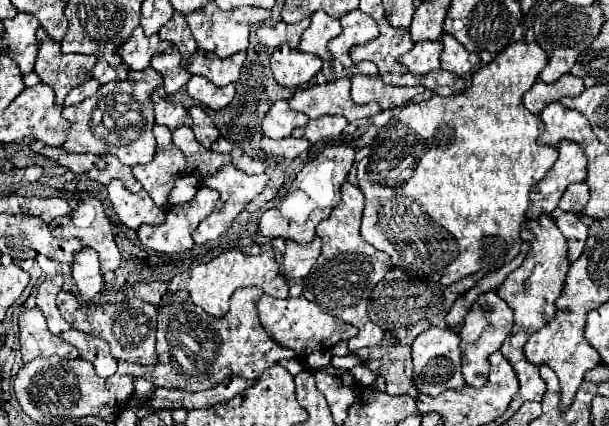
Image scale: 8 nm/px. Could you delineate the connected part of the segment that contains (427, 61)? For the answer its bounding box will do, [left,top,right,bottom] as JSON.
[401,41,443,73]

